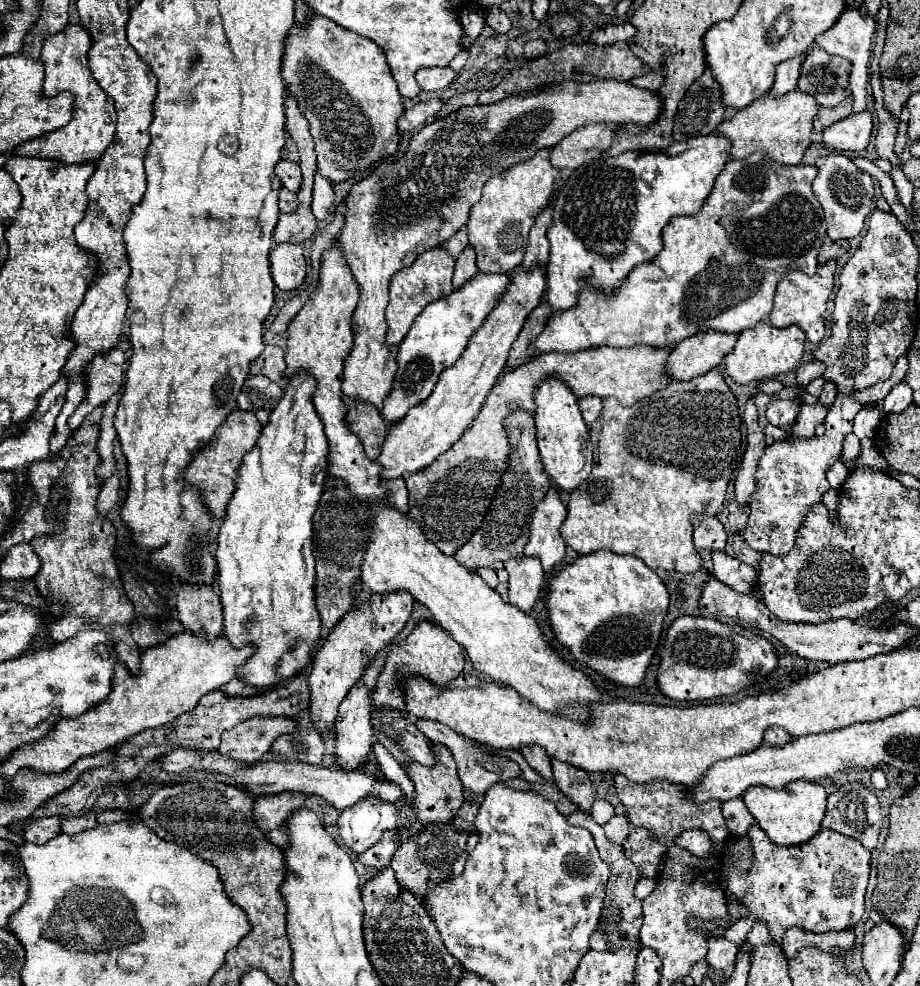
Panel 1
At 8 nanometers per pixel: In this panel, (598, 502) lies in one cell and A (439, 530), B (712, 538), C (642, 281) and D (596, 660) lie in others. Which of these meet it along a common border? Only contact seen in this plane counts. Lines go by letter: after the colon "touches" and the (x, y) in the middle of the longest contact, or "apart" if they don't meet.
A: touches (636, 401)
B: touches (692, 527)
C: touches (693, 377)
D: touches (622, 554)

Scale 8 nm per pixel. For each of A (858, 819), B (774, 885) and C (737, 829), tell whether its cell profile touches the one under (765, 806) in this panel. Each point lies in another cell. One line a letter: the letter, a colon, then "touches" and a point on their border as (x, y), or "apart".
A: touches (825, 812)
B: touches (782, 845)
C: touches (747, 808)

